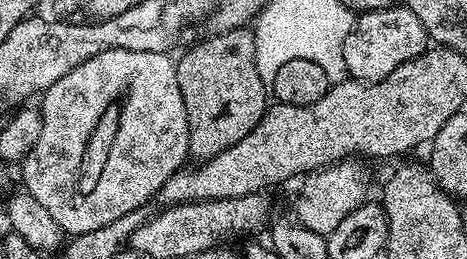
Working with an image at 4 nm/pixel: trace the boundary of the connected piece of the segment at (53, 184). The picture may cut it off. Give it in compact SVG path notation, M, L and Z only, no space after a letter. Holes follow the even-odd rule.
M105 49L95 57L89 57L77 69L65 73L61 81L53 81L49 90L42 92L41 137L21 164L22 186L61 225L63 232L71 228L71 179L75 179L75 167L79 167L79 155L83 155L83 143L87 143L87 131L95 127L99 111L107 107L107 99L115 95L131 95L131 107L135 107L135 123L131 123L131 107L123 118L123 131L119 131L119 143L135 135L135 147L143 147L139 139L147 139L147 155L159 155L159 179L167 179L188 162L189 121L185 113L185 101L177 85L176 60L161 51L134 51L133 49ZM147 103L155 103L147 111Z

